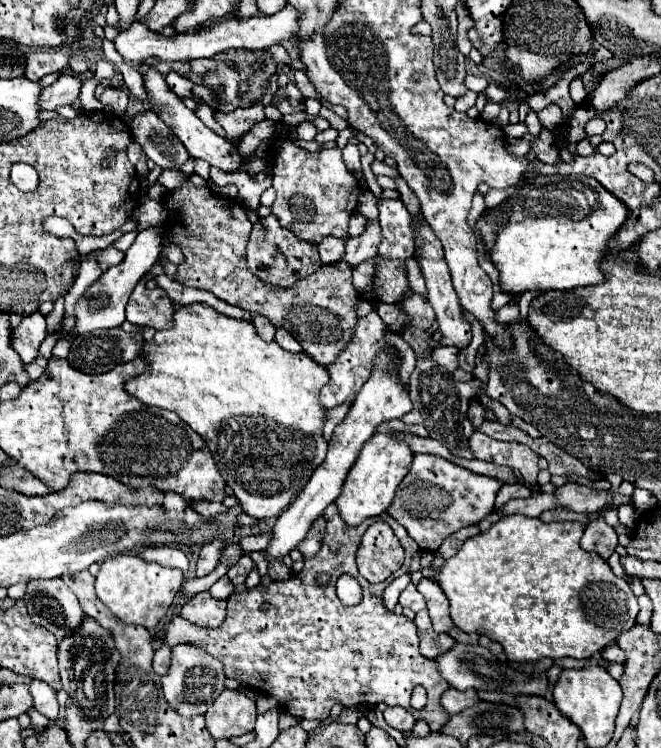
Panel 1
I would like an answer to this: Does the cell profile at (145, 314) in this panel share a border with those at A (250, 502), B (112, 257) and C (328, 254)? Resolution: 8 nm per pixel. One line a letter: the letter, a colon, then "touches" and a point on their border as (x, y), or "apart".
A: touches (172, 325)
B: apart
C: apart

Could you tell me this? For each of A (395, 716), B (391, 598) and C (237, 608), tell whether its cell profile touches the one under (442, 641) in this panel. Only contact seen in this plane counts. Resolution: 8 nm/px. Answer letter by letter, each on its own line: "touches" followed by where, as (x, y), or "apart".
A: apart
B: apart
C: touches (418, 643)

